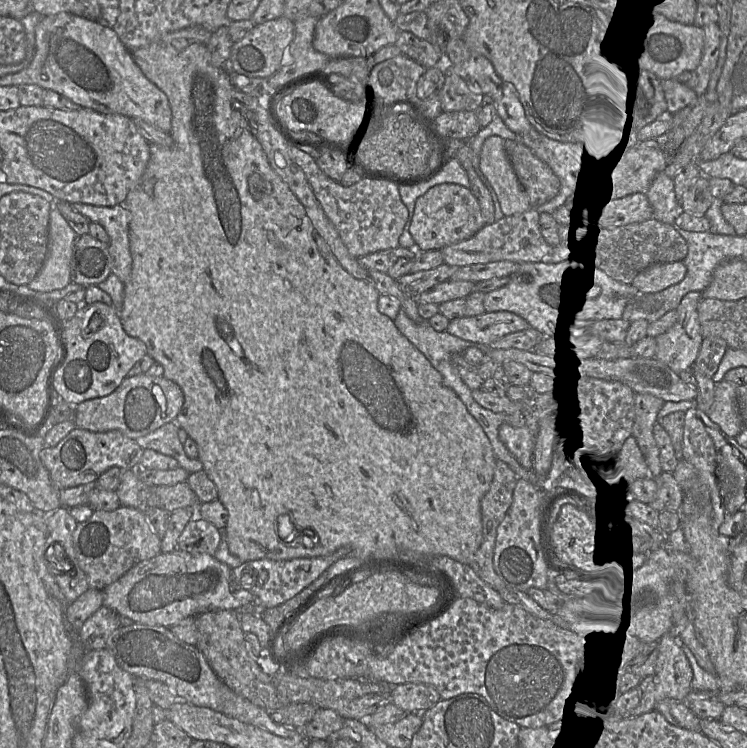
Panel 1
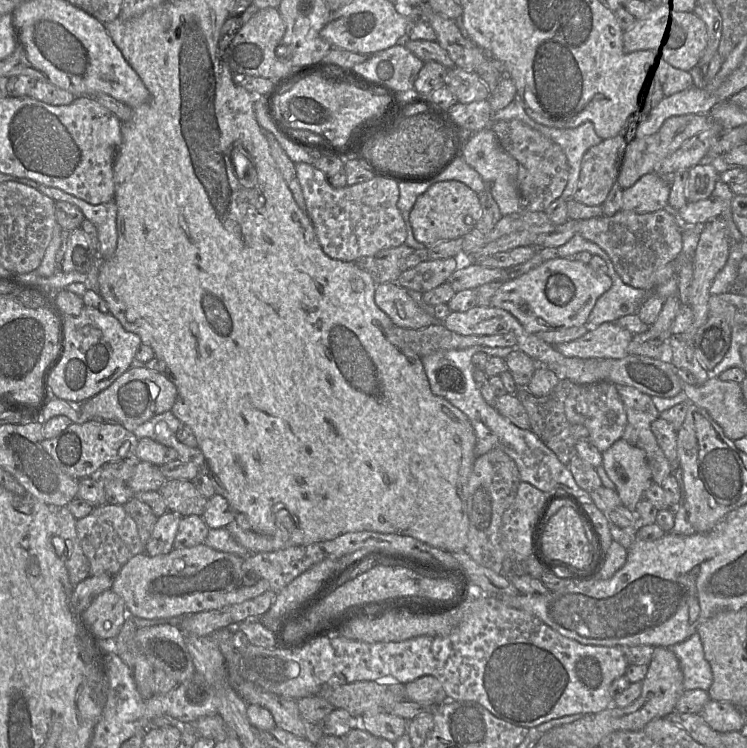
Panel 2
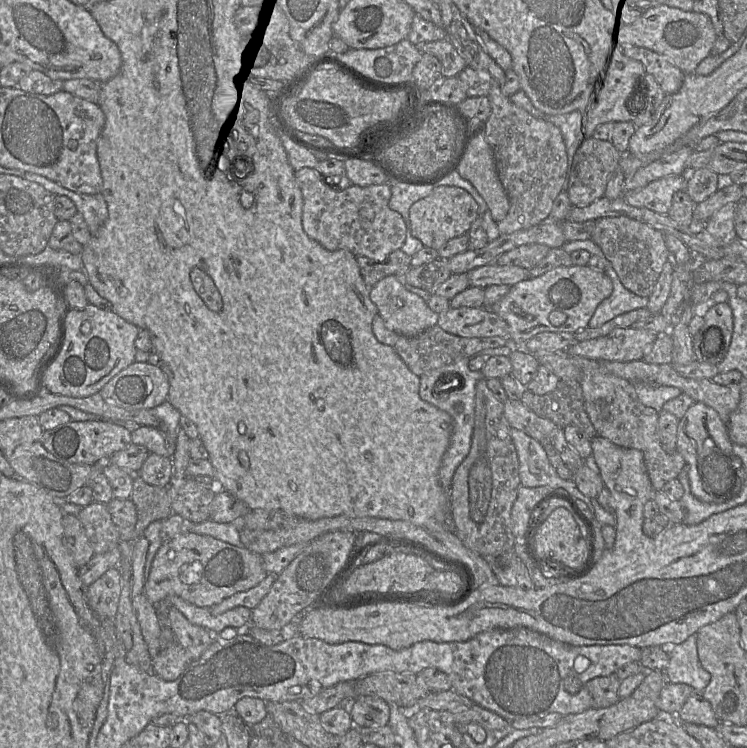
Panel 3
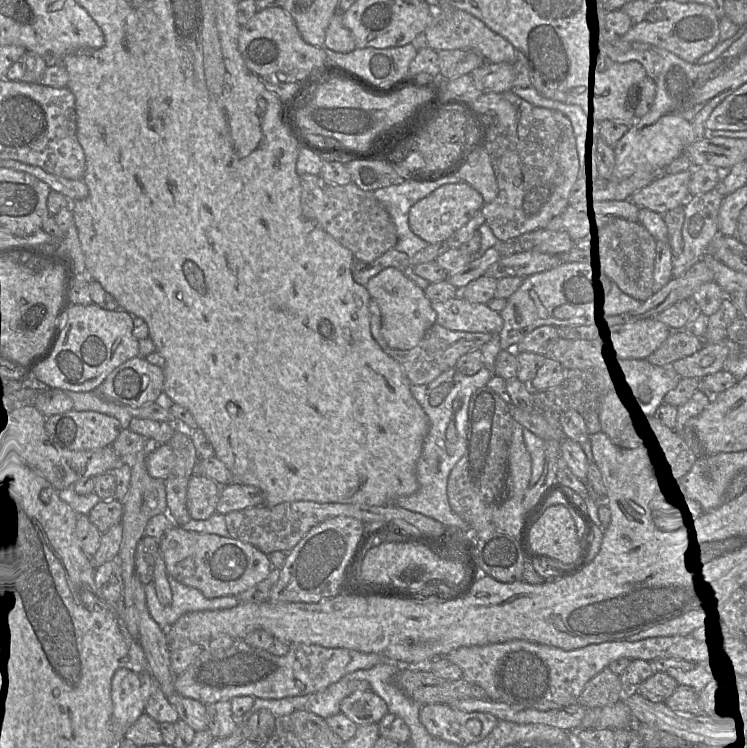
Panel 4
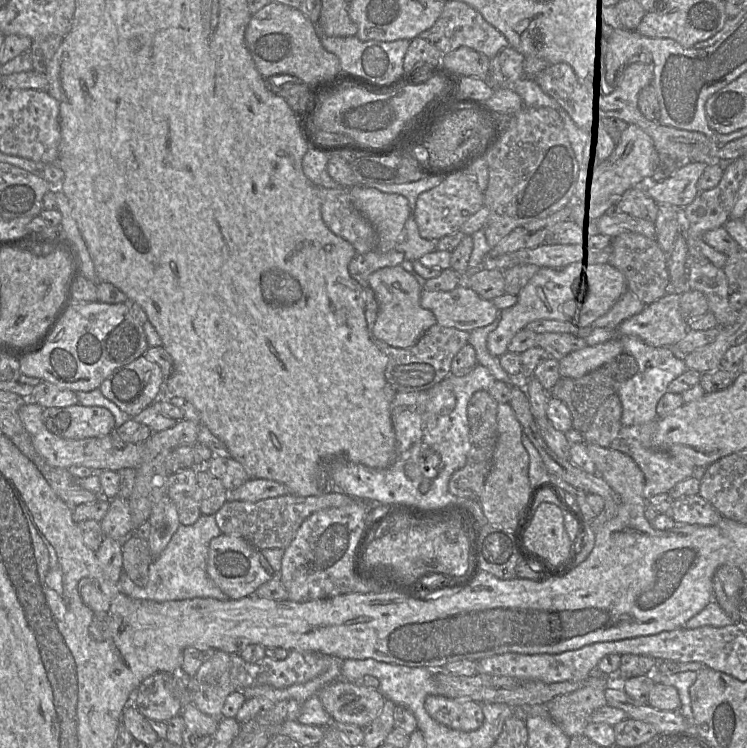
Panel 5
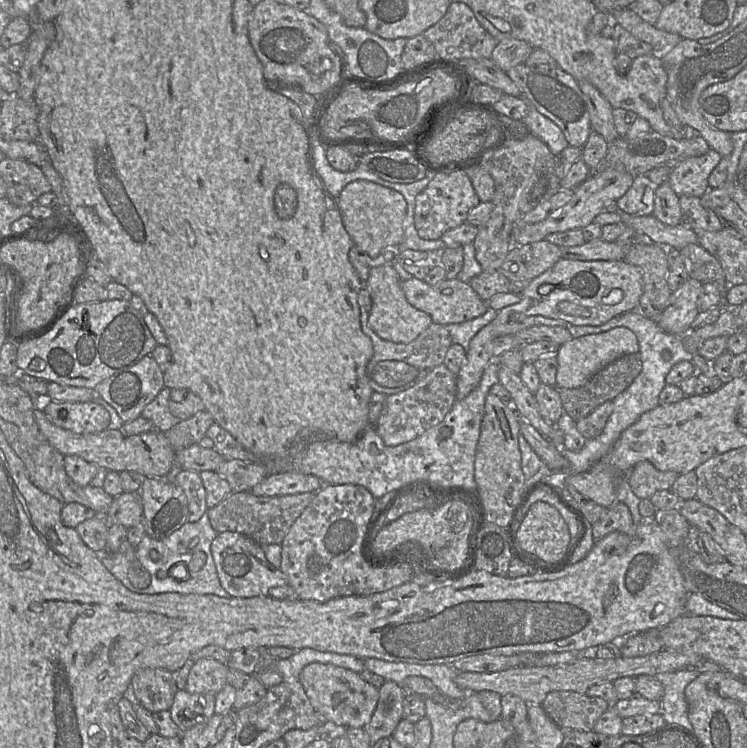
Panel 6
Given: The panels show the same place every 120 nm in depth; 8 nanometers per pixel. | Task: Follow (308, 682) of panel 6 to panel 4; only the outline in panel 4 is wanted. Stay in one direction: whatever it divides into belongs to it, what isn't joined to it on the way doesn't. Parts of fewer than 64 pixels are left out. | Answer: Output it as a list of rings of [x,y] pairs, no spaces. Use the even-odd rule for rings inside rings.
[[[355,691],[341,701],[341,713],[358,726],[379,723],[389,712],[386,702],[372,691]]]

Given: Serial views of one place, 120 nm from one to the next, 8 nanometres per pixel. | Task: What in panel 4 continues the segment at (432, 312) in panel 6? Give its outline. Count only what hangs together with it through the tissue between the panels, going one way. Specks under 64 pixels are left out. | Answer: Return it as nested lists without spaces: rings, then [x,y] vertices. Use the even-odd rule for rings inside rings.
[[[453,297],[446,301],[431,301],[431,307],[437,314],[436,323],[450,330],[498,334],[503,326],[500,313],[490,309],[486,303]]]

